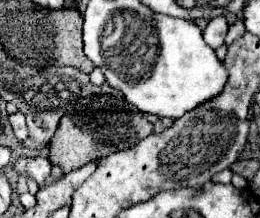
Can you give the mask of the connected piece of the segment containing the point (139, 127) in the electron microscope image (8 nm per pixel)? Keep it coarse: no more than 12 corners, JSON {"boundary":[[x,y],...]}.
{"boundary":[[120,94],[80,98],[48,158],[64,172],[128,150],[154,124]]}

